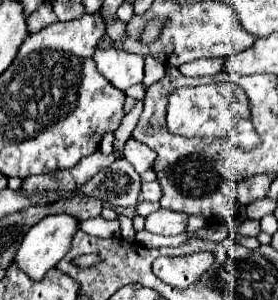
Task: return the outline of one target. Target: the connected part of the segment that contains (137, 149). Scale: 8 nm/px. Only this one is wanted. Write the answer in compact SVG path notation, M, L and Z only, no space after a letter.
M131 139L131 141L125 143L123 155L125 155L125 159L133 165L133 169L135 169L137 173L143 173L143 171L151 169L153 163L155 163L155 157L157 157L153 149L145 147L143 143L137 143L135 139Z

